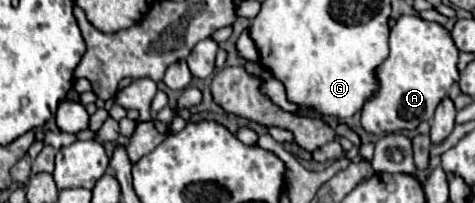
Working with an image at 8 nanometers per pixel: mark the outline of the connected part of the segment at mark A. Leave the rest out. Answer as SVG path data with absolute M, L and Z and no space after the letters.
M401 16L395 26L391 28L389 36L389 56L387 60L377 66L377 92L373 98L365 102L361 108L361 126L371 132L371 134L389 134L397 130L413 130L417 128L423 120L431 120L437 104L447 96L451 84L459 80L459 70L457 70L457 58L459 50L451 38L451 34L437 22L425 22L419 16Z

